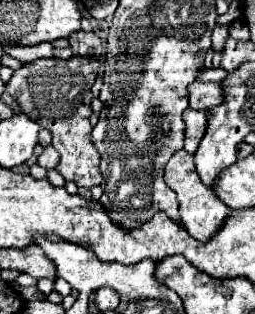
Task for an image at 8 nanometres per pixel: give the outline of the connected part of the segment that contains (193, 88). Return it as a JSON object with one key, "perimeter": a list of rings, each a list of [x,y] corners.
{"perimeter":[[[195,81],[187,87],[189,91],[189,107],[191,109],[209,109],[221,103],[221,87],[217,83],[201,83]]]}

